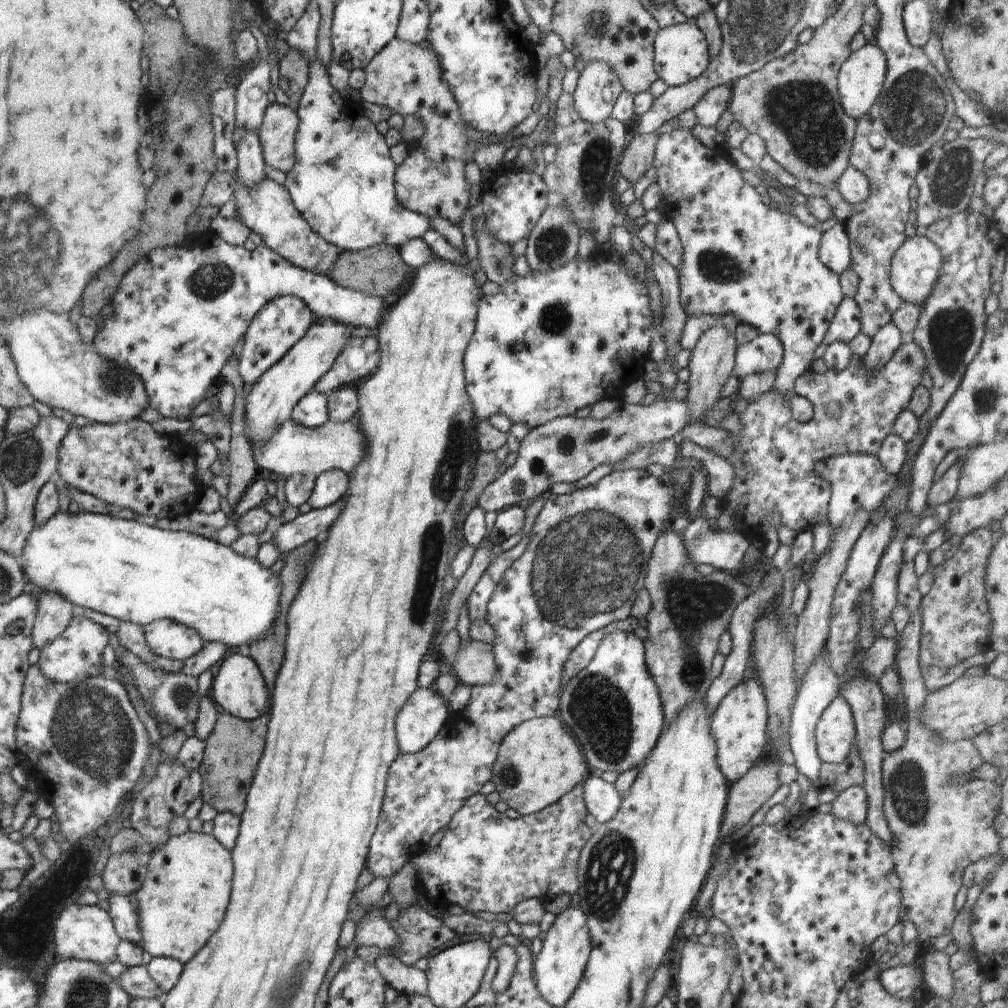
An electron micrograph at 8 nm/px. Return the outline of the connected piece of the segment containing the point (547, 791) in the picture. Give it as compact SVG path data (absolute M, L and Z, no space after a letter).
M558 715L534 717L520 723L503 738L492 767L491 781L500 795L500 801L524 816L558 802L589 776L589 770L577 740Z

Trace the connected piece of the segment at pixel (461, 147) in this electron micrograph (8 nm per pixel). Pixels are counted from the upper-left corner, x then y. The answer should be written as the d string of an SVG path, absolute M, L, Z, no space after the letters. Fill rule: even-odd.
M394 37L378 52L363 68L365 74L364 84L359 89L361 101L389 108L393 113L406 116L418 116L424 126L424 134L419 138L417 150L410 150L407 158L396 167L395 195L397 202L408 210L432 219L436 215L447 218L453 225L458 225L462 213L469 208L471 184L465 177L465 164L473 158L473 150L468 147L464 127L467 124L460 114L455 96L448 85L442 80L441 68L437 54L431 48L422 48Z

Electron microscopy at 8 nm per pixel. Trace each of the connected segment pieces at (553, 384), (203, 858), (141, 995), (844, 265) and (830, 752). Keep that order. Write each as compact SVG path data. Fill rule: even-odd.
M596 247L590 258L586 260L579 261L576 258L553 271L533 273L529 278L514 274L503 284L503 288L499 288L497 294L490 296L481 294L475 331L466 347L463 358L465 387L475 410L475 419L486 421L493 414L504 414L511 420L512 424L526 424L529 429L533 429L546 424L550 419L572 416L576 410L592 406L602 399L618 399L630 382L642 378L643 364L647 359L650 359L650 342L656 331L652 329L649 296L642 294L642 290L647 287L647 284L639 283L630 277L622 261L622 256L618 256L614 252L604 253Z
M190 830L181 835L170 835L163 845L160 845L151 852L146 876L144 877L142 886L135 892L138 912L140 912L140 930L142 936L140 945L143 950L146 950L152 957L170 957L179 960L185 965L208 942L208 939L216 932L220 924L222 924L231 895L232 879L233 860L231 852L226 850L214 836L202 831L192 832Z
M144 965L127 968L116 980L135 999L163 998L161 988L150 978Z
M837 221L830 230L822 233L818 254L822 264L838 276L850 266L851 252L844 223Z
M842 696L836 697L824 709L815 726L818 756L824 763L844 762L855 742L852 709Z

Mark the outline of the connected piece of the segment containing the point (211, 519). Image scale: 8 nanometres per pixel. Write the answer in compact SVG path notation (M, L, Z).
M218 509L212 514L205 515L200 510L174 518L160 518L154 527L169 531L186 531L203 537L211 538L211 534L230 524L228 516Z

